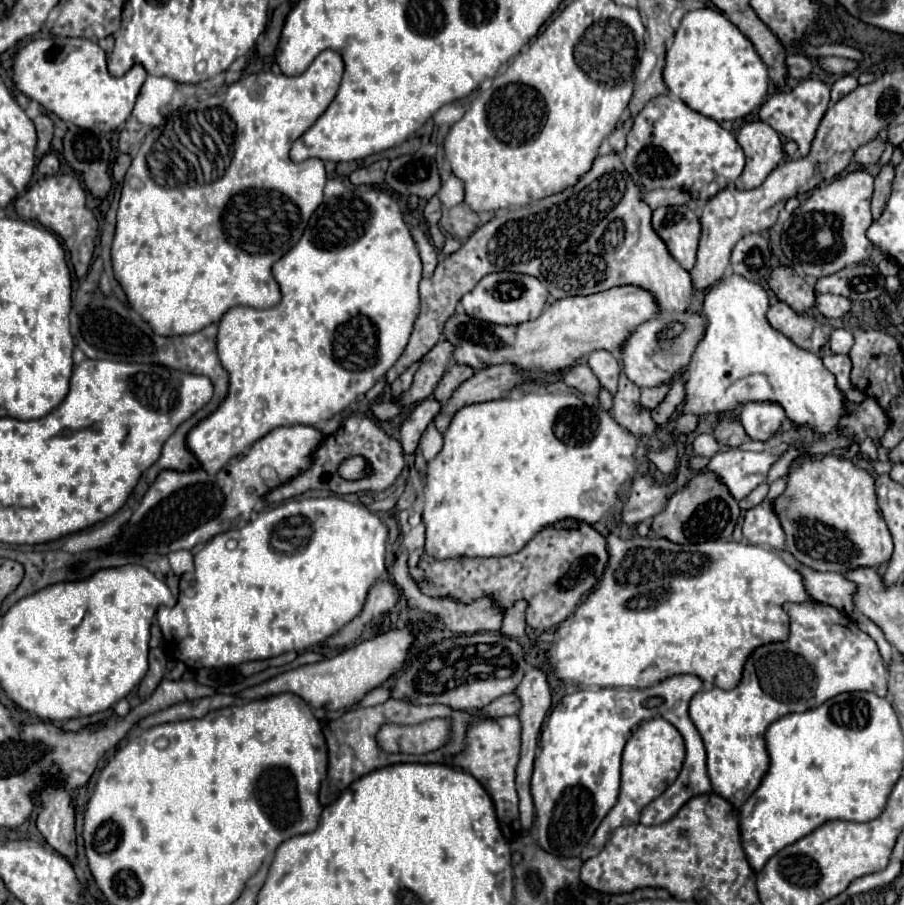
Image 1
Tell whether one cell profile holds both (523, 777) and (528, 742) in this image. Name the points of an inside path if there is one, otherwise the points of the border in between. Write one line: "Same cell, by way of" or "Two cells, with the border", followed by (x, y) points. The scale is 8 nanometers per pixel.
Same cell, by way of (526, 760)

